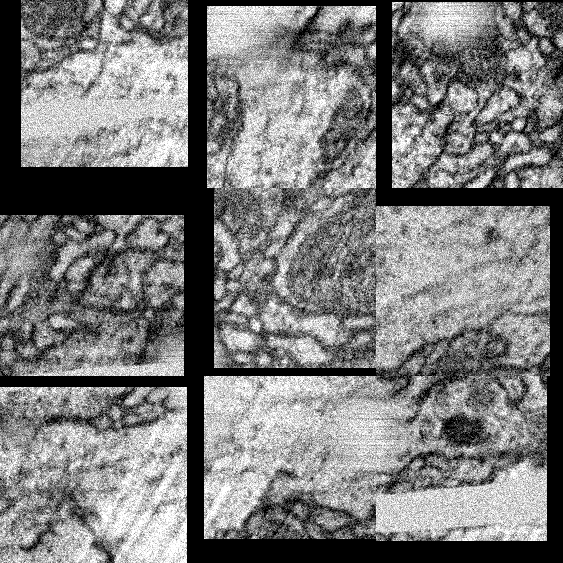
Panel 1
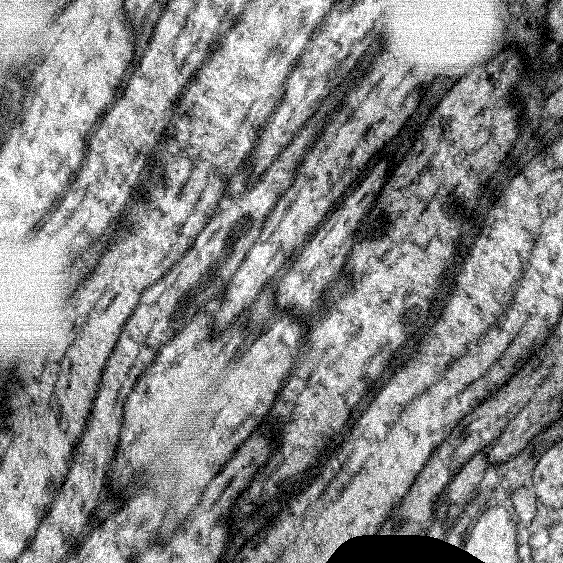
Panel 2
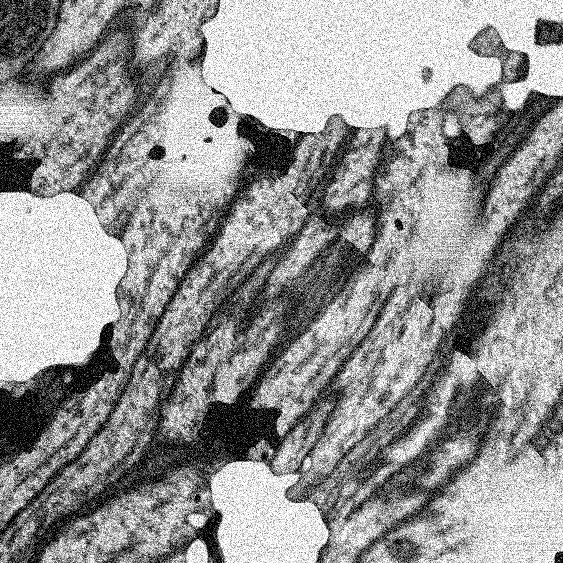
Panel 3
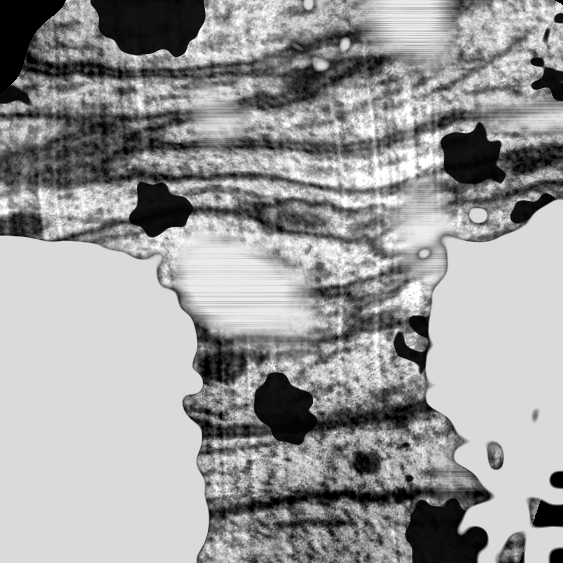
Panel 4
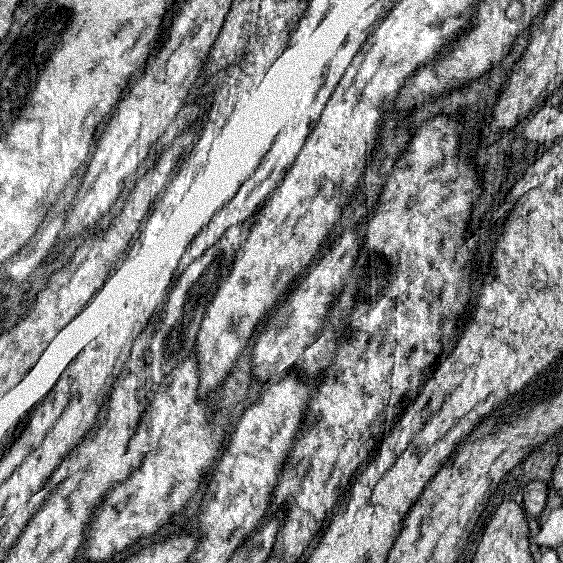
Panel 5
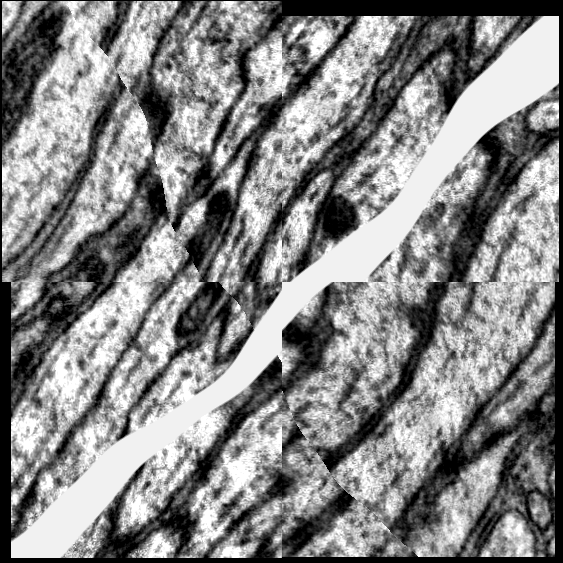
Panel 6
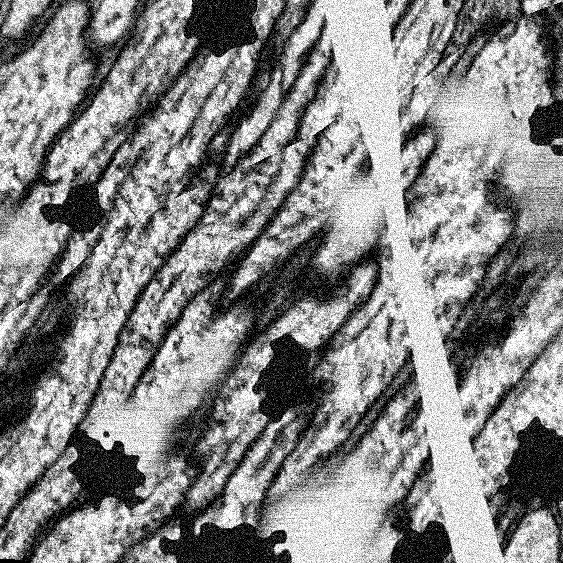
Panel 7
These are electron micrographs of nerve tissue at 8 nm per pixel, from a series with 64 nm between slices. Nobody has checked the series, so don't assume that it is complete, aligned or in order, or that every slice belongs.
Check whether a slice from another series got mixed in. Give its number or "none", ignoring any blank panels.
1

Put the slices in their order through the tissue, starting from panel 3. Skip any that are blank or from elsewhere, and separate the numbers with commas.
3, 7, 2, 6, 5, 4

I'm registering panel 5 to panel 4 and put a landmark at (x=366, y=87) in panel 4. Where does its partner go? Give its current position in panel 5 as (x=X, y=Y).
(x=71, y=261)

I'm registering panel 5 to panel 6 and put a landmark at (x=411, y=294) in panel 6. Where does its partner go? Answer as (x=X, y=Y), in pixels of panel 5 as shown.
(x=442, y=317)

